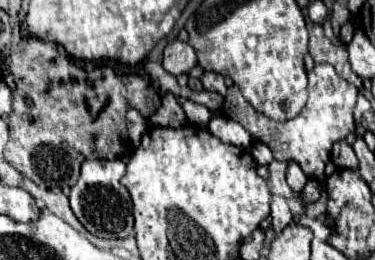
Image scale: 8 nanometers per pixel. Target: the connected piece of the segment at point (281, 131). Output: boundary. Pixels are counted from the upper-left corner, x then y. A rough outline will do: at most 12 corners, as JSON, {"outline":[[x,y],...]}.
{"outline":[[332,65],[308,73],[298,117],[272,121],[236,85],[222,113],[274,159],[324,181],[330,149],[356,131],[358,89]]}

